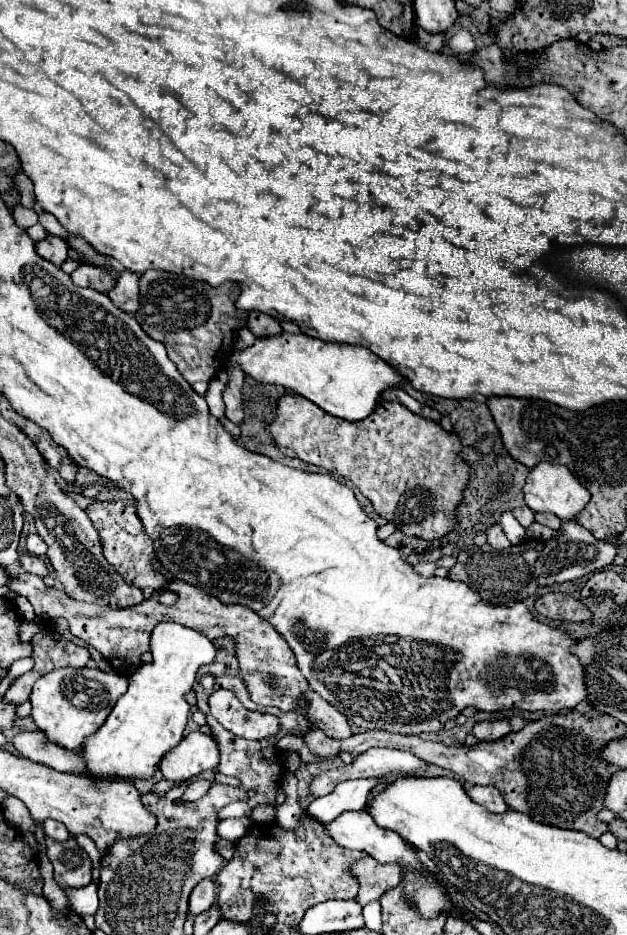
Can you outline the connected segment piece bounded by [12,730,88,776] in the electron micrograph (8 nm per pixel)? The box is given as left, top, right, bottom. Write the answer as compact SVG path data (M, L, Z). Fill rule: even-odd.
M42 730L16 734L12 744L18 750L18 754L22 754L34 762L46 764L58 772L70 772L70 774L78 774L78 776L88 774L86 760L82 756L80 748L68 750L64 746L58 746L58 744L50 742Z

